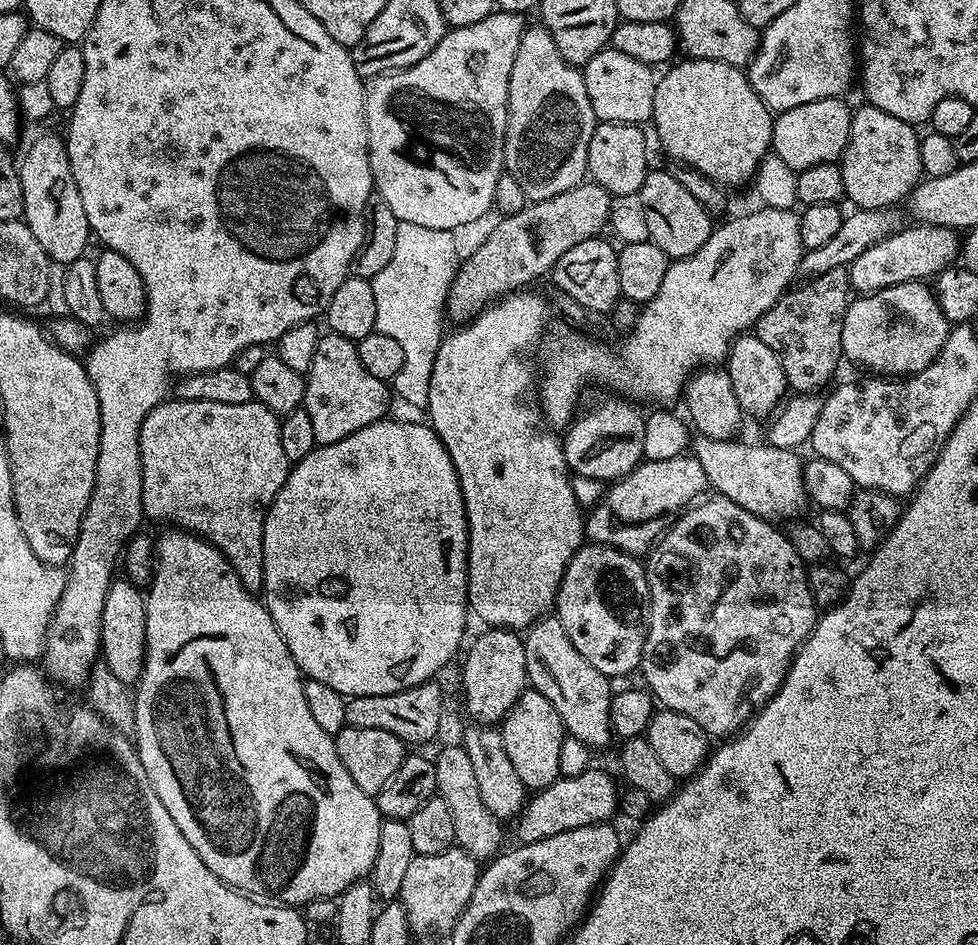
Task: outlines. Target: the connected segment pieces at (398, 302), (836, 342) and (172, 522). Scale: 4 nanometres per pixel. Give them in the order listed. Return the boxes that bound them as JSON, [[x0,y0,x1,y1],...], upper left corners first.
[[372,222,458,409],[754,269,850,394],[138,398,290,594]]

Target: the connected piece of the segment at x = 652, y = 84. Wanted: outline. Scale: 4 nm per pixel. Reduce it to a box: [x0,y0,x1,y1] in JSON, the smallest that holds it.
[582,46,657,124]

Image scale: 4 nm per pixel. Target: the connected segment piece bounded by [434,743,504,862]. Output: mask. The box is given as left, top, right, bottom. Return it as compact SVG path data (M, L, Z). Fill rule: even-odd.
M452 744L434 756L436 766L436 791L446 802L454 821L456 844L463 852L470 854L477 862L488 862L501 851L504 840L501 821L486 810L482 796L478 791L478 782L474 779L474 766L466 758L466 750L459 744Z

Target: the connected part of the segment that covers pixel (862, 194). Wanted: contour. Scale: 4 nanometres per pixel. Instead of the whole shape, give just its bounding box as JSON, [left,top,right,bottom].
[839,103,920,209]

